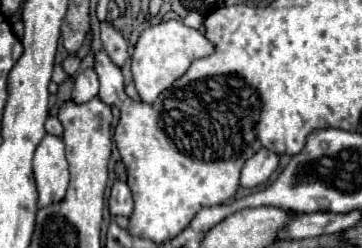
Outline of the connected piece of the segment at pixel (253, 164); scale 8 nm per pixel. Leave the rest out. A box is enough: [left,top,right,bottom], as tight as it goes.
[240,149,280,187]

